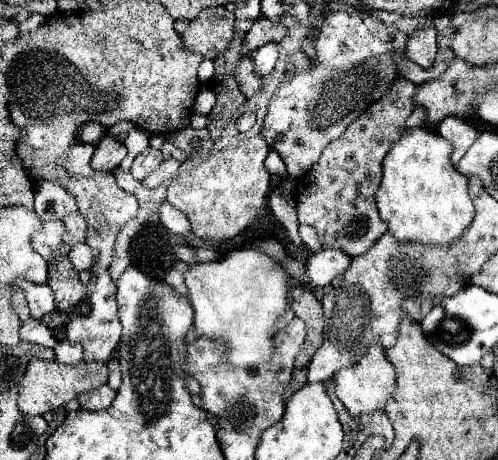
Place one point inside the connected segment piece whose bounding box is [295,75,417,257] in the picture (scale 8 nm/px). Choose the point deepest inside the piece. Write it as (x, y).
(336, 197)

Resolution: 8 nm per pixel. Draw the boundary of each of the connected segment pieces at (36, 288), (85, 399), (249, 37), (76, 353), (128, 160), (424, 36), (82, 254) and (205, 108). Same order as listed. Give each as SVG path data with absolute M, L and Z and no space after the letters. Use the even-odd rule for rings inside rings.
M19 279L17 287L23 289L33 319L41 319L43 315L47 315L47 313L51 313L55 309L53 291L51 291L49 285L35 285L35 283L27 281L27 279Z
M103 385L99 389L93 389L93 391L87 391L87 393L81 393L77 397L81 409L87 409L87 411L99 411L99 409L107 409L113 399L115 399L115 391L109 387L109 385Z
M259 17L245 35L243 53L251 53L251 51L255 51L267 43L277 43L285 37L285 33L287 33L287 29L283 25L273 23L267 17Z
M61 341L55 345L55 359L59 359L61 363L75 365L75 363L83 361L83 347L79 343Z
M133 129L127 137L125 137L125 145L127 145L127 157L121 161L121 169L129 171L133 159L145 151L149 147L149 133L143 129Z
M423 25L419 31L415 31L407 41L407 57L421 65L423 69L431 67L437 55L437 31L433 25Z
M77 245L73 247L73 251L69 253L71 257L71 263L73 263L73 269L75 271L85 271L91 267L91 261L93 261L93 253L87 245Z
M203 87L199 93L197 93L197 99L195 99L195 105L193 105L193 111L195 113L201 113L201 115L207 115L215 105L215 95L211 89Z

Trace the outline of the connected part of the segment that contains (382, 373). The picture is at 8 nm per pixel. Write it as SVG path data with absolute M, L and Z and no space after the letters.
M371 345L367 353L359 359L359 363L341 369L335 381L335 393L353 417L385 409L387 401L393 397L393 389L395 389L395 369L387 361L385 349L379 345Z

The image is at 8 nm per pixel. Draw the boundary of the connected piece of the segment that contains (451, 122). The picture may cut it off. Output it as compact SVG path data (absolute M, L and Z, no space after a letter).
M447 117L447 119L443 119L439 123L437 131L439 131L441 137L445 137L453 145L453 155L451 155L453 165L459 163L459 159L467 153L467 149L473 145L475 137L479 135L477 129L473 129L471 125L467 125L459 117Z

